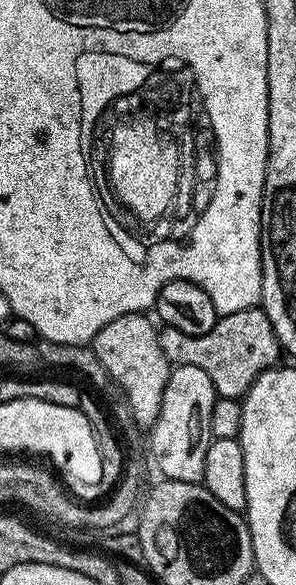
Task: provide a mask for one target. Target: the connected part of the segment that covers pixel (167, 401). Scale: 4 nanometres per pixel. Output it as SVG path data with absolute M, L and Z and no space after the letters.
M195 365L173 366L162 393L162 409L150 428L152 455L163 478L187 483L199 483L204 477L206 449L212 444L210 417L217 401L214 381Z

